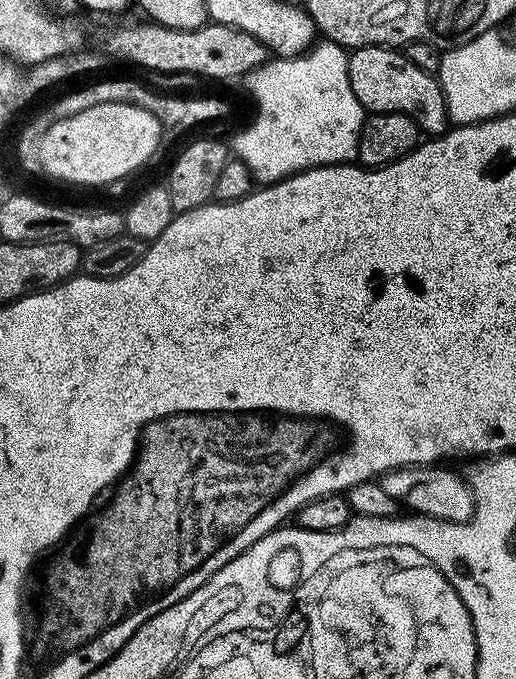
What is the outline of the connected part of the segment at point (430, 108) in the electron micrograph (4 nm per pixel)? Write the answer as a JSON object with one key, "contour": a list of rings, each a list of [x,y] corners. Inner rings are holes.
{"contour":[[[392,46],[355,49],[348,57],[348,77],[354,98],[358,98],[365,113],[401,112],[414,118],[421,133],[432,138],[448,131],[448,107],[439,79],[433,73],[414,66],[403,51]]]}

